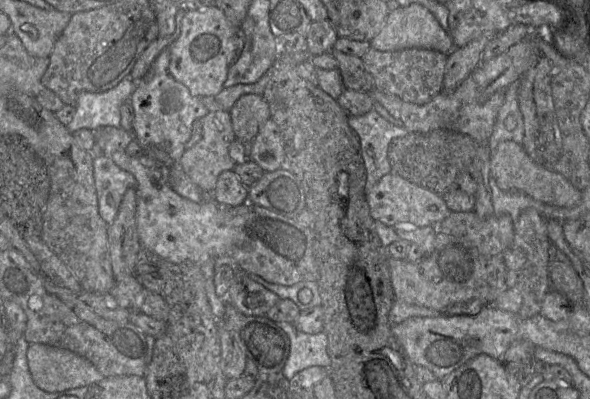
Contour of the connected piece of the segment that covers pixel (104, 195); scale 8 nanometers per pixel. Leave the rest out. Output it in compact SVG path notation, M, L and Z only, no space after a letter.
M106 154L94 155L93 167L99 214L110 225L117 217L126 190L136 188L137 181Z

